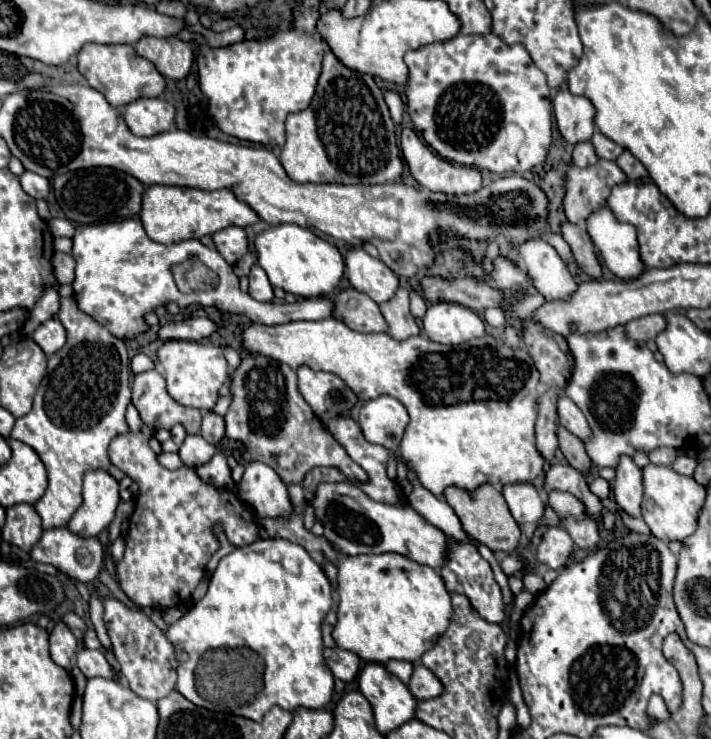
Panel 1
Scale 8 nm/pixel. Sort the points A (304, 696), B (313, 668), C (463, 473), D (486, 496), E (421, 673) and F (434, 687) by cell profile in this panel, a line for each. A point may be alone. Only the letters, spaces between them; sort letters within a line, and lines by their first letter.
A B
C
D
E F

